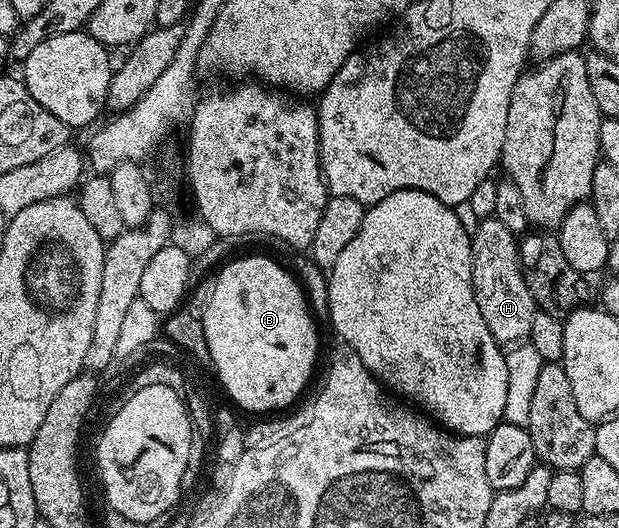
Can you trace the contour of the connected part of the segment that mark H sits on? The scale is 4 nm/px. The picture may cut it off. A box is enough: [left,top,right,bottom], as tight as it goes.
[471,215,537,347]

